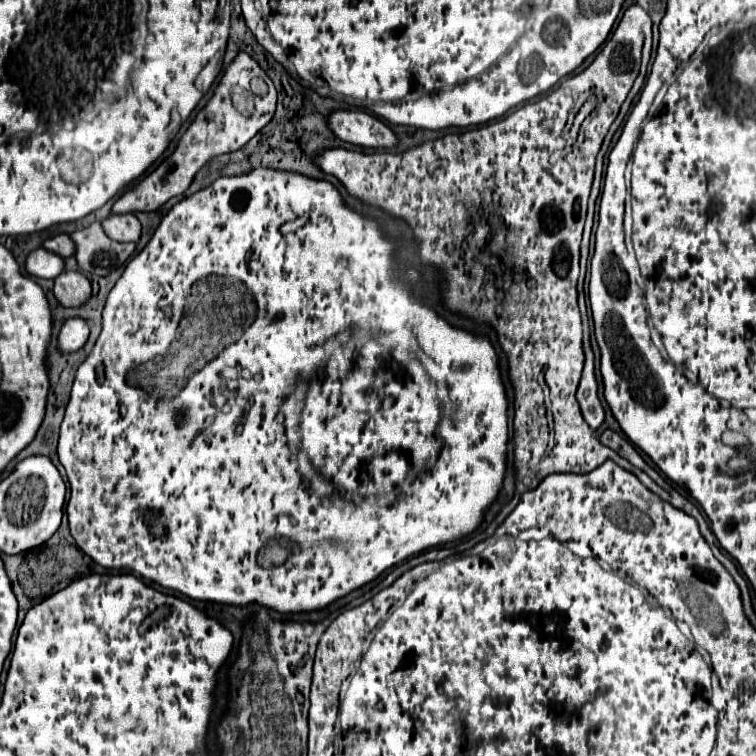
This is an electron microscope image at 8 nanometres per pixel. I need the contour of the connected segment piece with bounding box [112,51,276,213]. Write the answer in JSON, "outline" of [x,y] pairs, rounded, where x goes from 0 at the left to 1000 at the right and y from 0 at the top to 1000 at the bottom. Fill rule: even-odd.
{"outline":[[[317,67],[310,81],[299,89],[296,99],[291,102],[283,126],[275,131],[275,136],[270,139],[270,144],[265,144],[254,160],[254,165],[246,171],[246,176],[238,181],[230,202],[225,202],[212,218],[209,224],[204,224],[201,229],[196,229],[183,245],[177,245],[175,250],[169,250],[167,255],[159,258],[159,263],[151,269],[148,282],[177,282],[177,279],[206,279],[209,274],[214,274],[222,263],[243,255],[257,231],[286,205],[294,202],[307,202],[315,200],[320,192],[325,192],[362,152],[365,144],[365,118],[357,107],[357,102],[344,91],[344,86],[323,67]],[[336,102],[344,102],[352,107],[354,112],[354,123],[352,126],[336,126],[331,118],[331,107]],[[315,115],[320,123],[315,139],[307,134],[307,118]]]}

